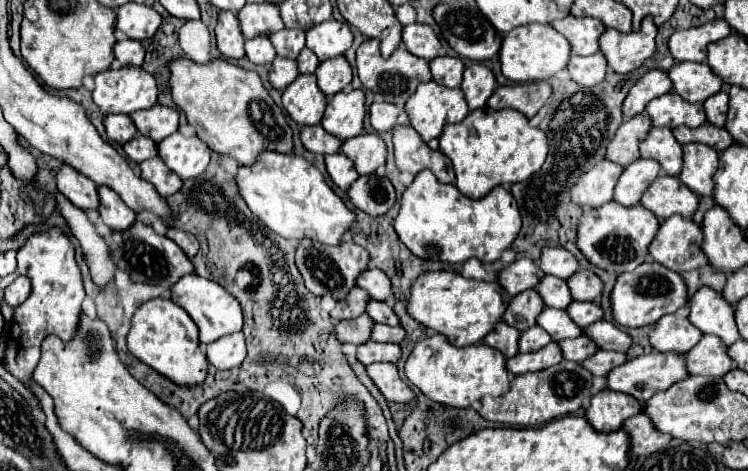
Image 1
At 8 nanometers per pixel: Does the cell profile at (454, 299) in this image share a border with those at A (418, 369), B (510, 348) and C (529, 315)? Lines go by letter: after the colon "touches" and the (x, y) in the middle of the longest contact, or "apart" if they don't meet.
A: touches (451, 342)
B: touches (490, 331)
C: touches (505, 308)

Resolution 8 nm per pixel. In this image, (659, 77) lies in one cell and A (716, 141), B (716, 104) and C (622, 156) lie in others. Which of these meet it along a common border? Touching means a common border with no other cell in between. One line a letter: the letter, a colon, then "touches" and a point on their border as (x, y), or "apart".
A: apart
B: apart
C: touches (633, 116)

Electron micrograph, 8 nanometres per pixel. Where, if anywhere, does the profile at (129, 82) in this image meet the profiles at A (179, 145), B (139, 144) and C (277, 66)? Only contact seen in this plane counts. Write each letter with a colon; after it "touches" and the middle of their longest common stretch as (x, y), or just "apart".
A: apart
B: apart
C: apart

